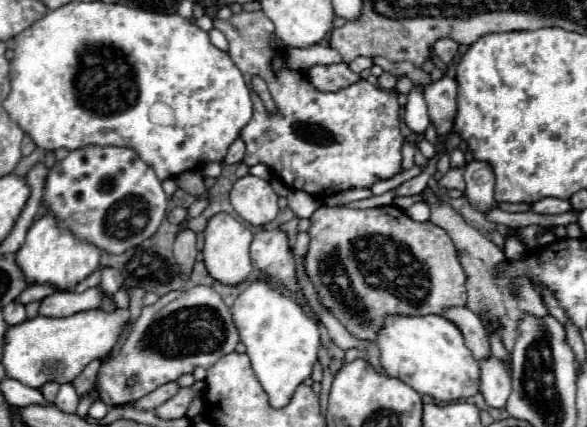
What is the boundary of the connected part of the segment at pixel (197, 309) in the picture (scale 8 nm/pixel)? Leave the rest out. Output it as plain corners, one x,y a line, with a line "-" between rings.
193,286
185,292
169,292
169,294
161,296
161,300
157,304
145,306
141,316
135,322
131,322
127,338
125,338
121,350
117,352
117,356
105,356
101,360
101,368
97,374
99,396
109,406
133,404
139,398
143,398
145,394
153,392
155,388
159,388
167,382
173,382
183,374
191,374
197,366
209,368
221,356
233,352
237,342
239,342
239,334
237,334
237,328
231,320
231,312
213,288

